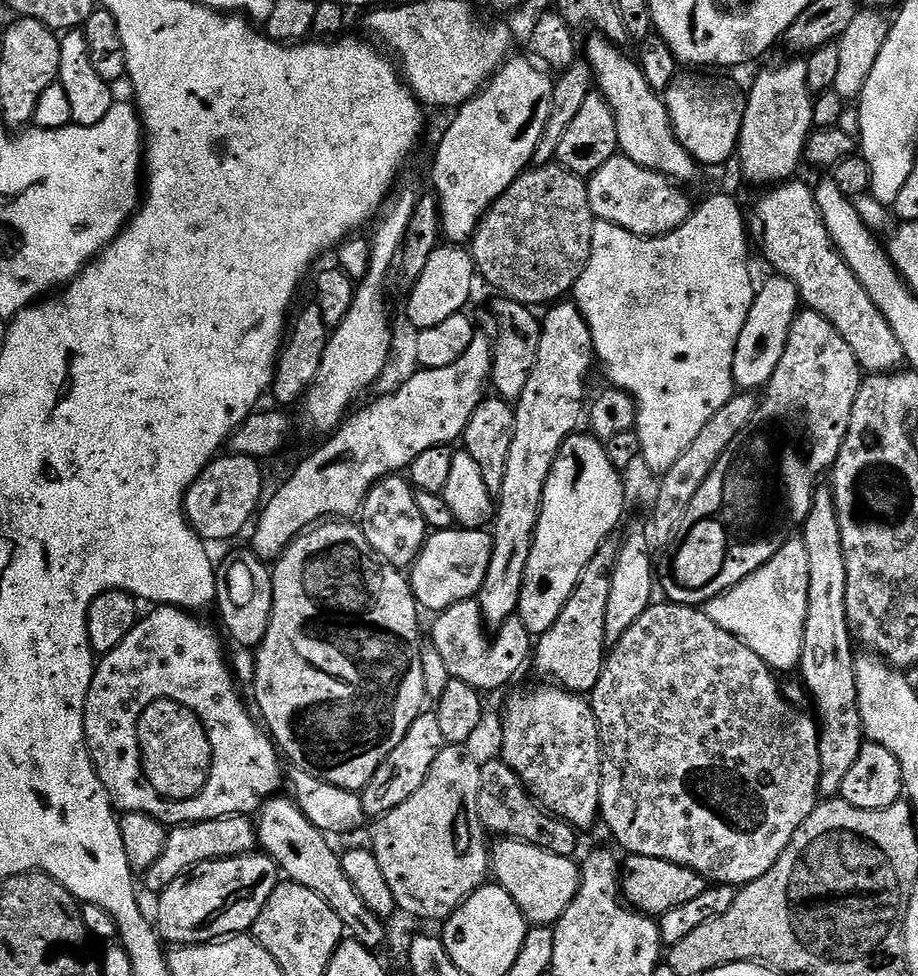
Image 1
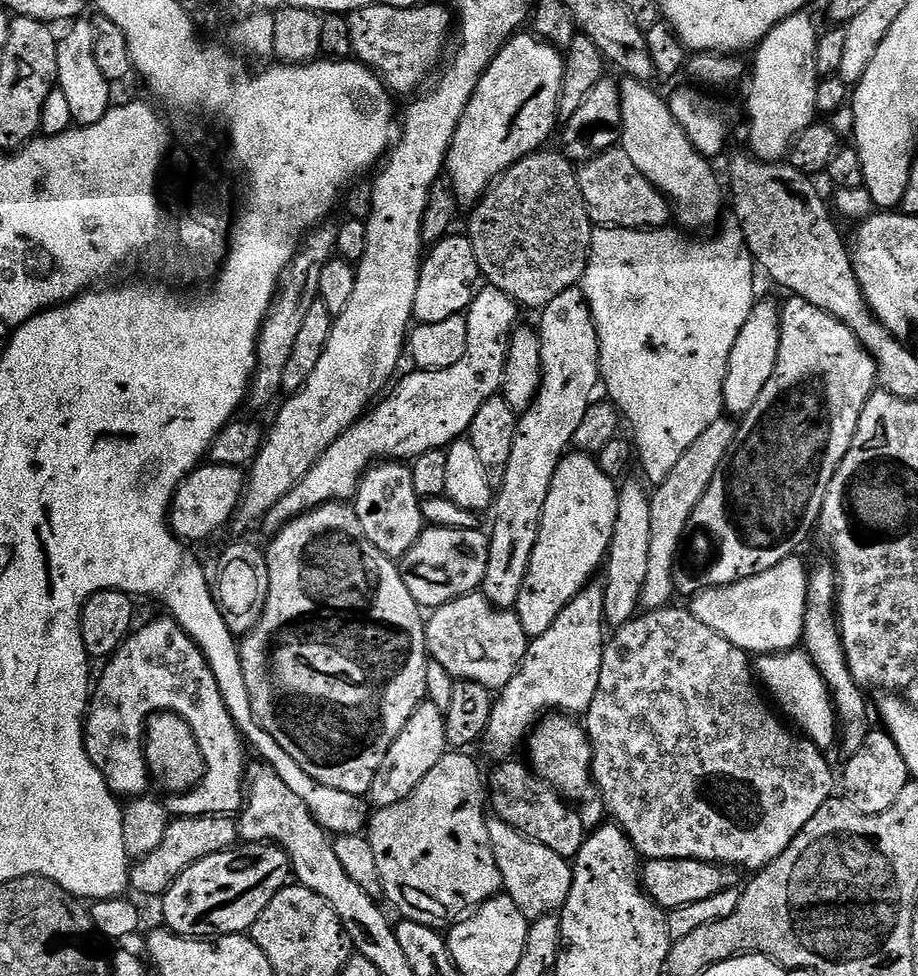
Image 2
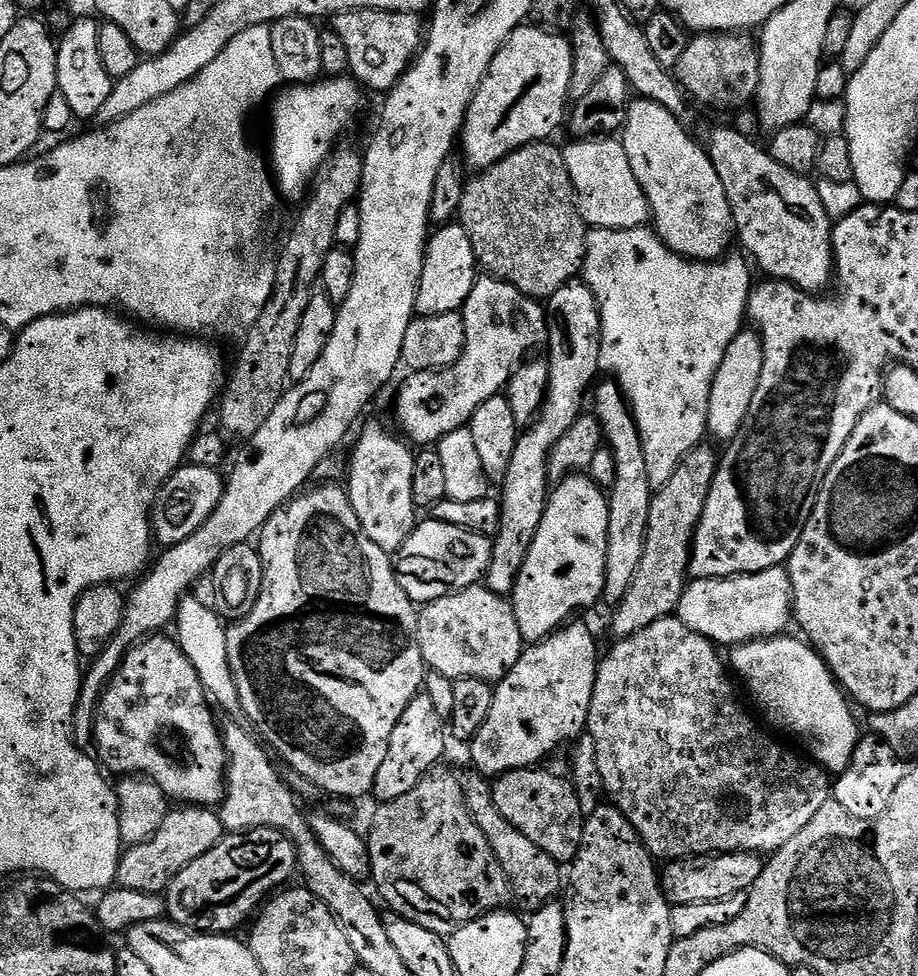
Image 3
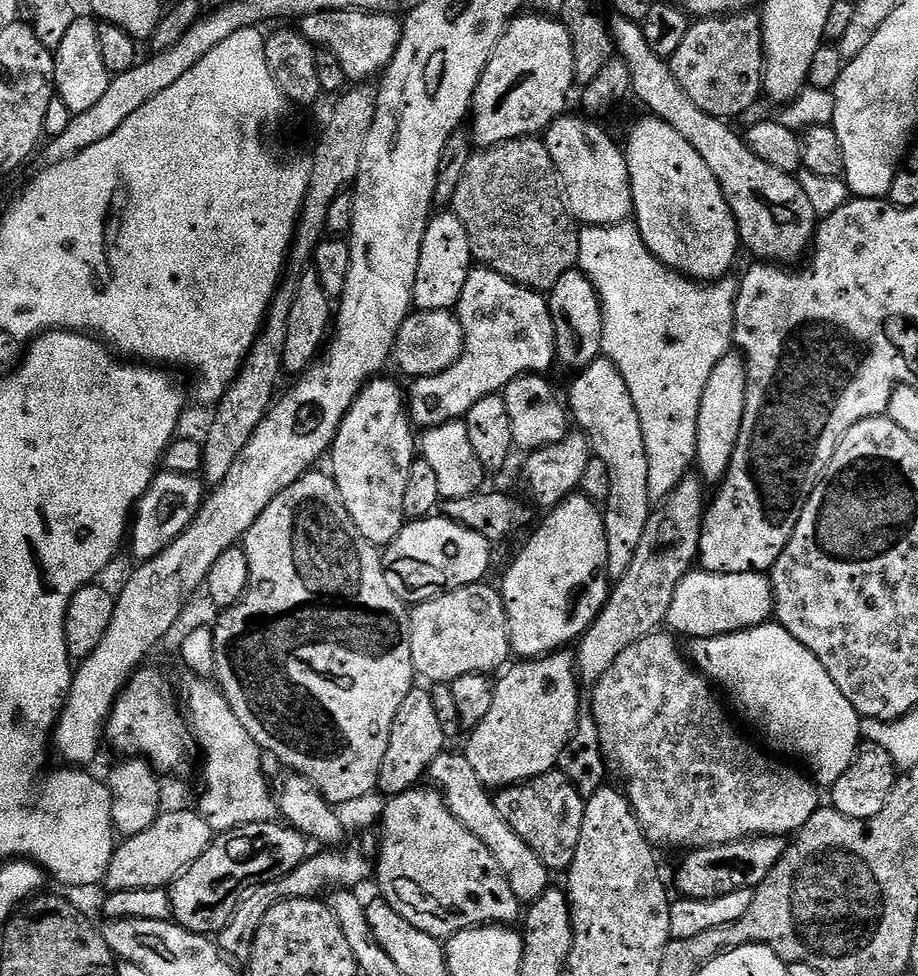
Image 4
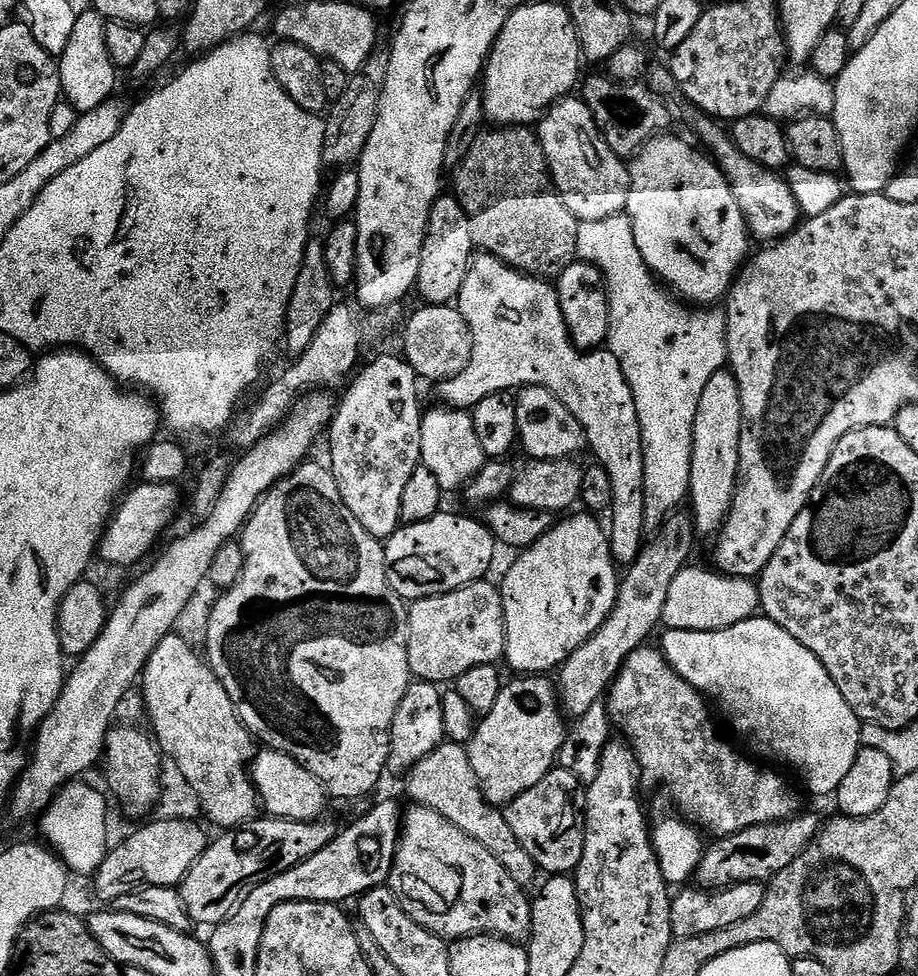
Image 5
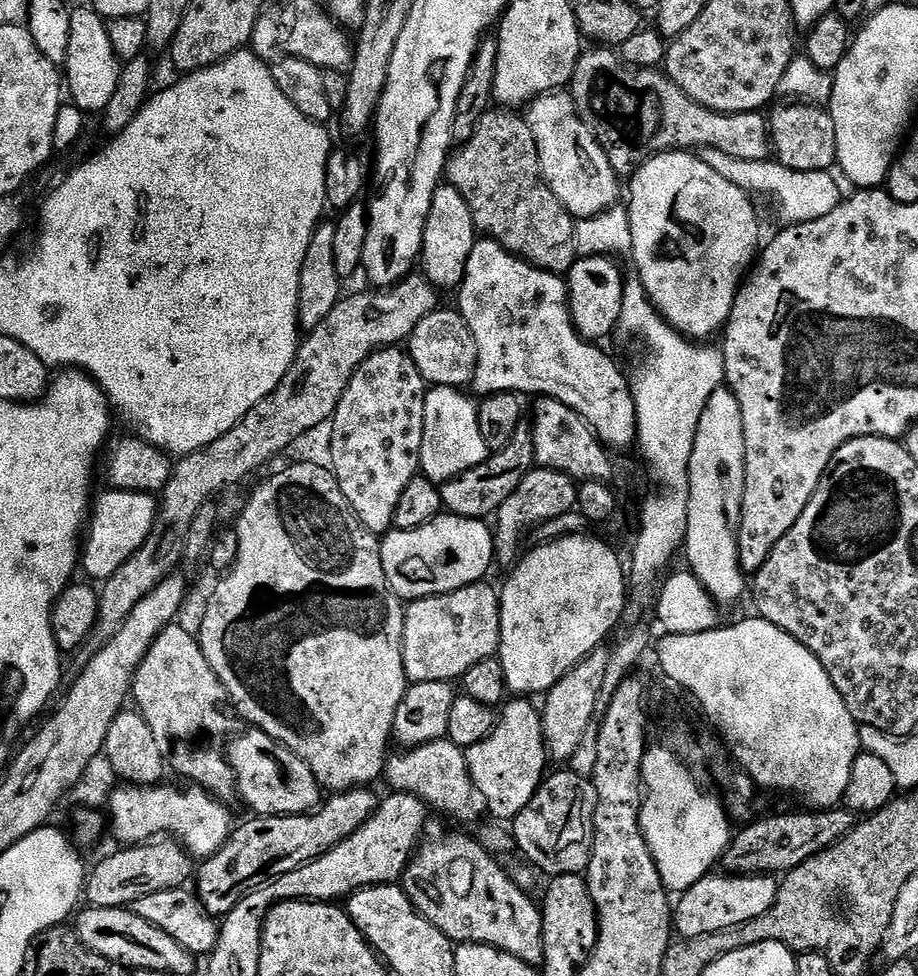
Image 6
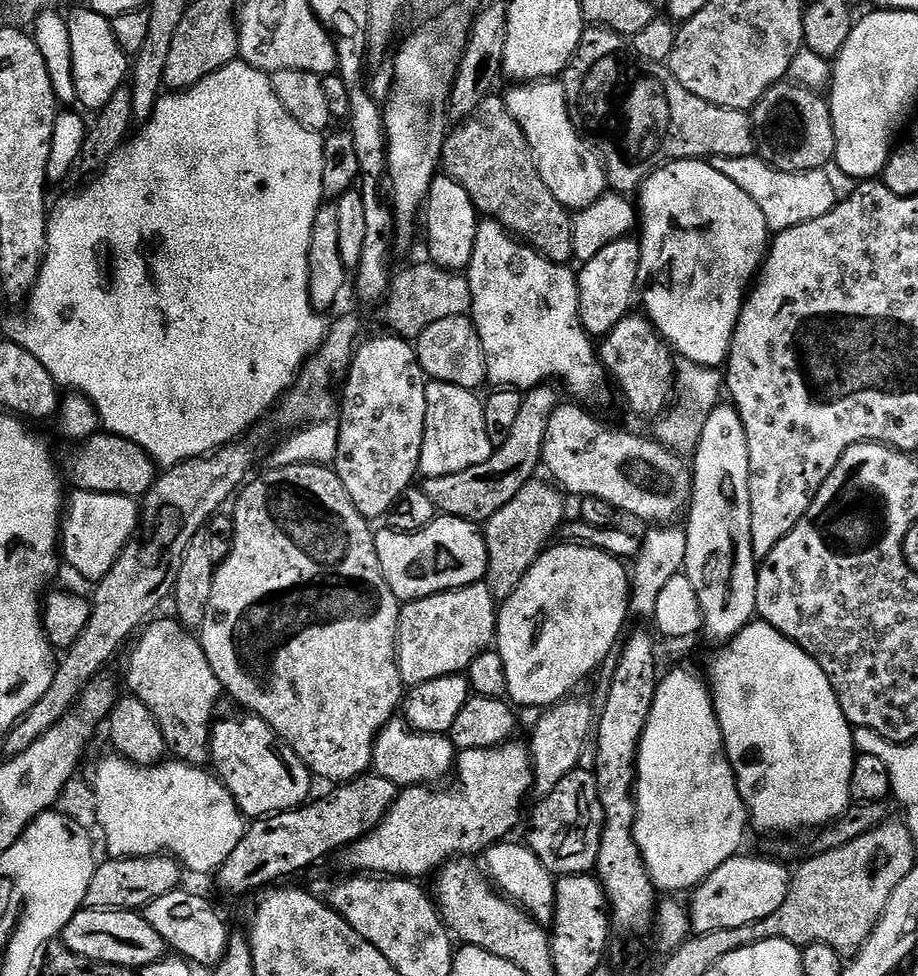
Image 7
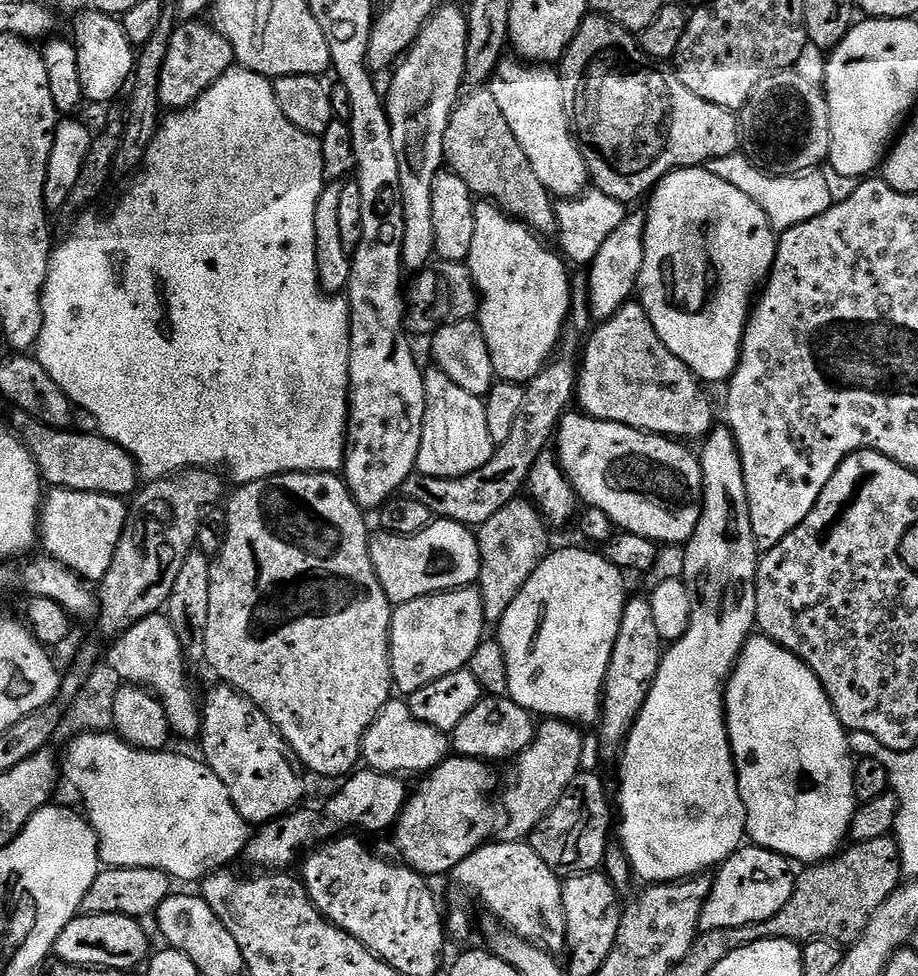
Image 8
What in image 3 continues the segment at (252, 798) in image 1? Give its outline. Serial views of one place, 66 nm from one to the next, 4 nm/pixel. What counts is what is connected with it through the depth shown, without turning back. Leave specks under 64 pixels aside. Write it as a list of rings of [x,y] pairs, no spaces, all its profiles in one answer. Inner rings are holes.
[[[149,636],[139,646],[133,647],[121,664],[119,672],[112,677],[110,686],[105,688],[104,695],[96,706],[92,726],[94,749],[96,748],[94,756],[109,773],[117,772],[120,778],[135,777],[132,776],[135,772],[141,772],[144,775],[141,777],[144,778],[154,778],[160,760],[156,760],[156,748],[152,748],[152,736],[156,736],[156,728],[160,728],[160,724],[176,724],[176,728],[184,728],[184,736],[188,736],[188,744],[192,744],[192,752],[196,752],[196,764],[192,764],[188,772],[176,772],[176,776],[172,776],[170,772],[163,775],[163,778],[169,779],[169,789],[165,795],[169,801],[179,802],[184,806],[216,806],[226,795],[226,744],[222,739],[222,732],[216,729],[216,724],[212,721],[213,709],[210,707],[208,694],[198,678],[198,670],[194,670],[190,658],[186,658],[179,643],[169,636]]]

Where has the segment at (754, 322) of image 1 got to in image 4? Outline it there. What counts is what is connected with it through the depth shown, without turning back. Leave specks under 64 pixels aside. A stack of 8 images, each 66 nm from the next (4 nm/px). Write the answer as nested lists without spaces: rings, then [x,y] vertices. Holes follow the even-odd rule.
[[[729,354],[722,362],[718,362],[718,366],[714,366],[714,374],[710,374],[710,382],[706,382],[706,390],[702,394],[694,464],[697,469],[700,467],[699,475],[712,486],[719,485],[727,476],[730,458],[734,458],[734,446],[738,442],[742,418],[746,414],[750,387],[748,371],[750,368],[743,355]]]

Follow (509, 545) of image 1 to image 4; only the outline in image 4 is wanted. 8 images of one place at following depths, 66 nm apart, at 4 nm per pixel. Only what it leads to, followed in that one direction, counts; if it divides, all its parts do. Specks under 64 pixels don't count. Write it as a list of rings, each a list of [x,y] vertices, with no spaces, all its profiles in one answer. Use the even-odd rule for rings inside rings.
[[[579,270],[562,274],[552,291],[547,293],[546,299],[554,322],[557,361],[561,365],[564,363],[568,368],[583,370],[595,360],[601,359],[604,311],[600,305],[600,295],[597,294],[588,275]]]

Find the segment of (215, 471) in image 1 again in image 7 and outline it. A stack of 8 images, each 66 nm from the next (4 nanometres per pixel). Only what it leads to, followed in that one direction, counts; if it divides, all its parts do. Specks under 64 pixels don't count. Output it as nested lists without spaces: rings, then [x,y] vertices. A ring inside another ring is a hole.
[[[73,491],[67,497],[62,513],[60,546],[62,560],[84,580],[99,582],[110,574],[114,562],[124,553],[124,547],[134,539],[140,527],[141,505],[131,496]]]

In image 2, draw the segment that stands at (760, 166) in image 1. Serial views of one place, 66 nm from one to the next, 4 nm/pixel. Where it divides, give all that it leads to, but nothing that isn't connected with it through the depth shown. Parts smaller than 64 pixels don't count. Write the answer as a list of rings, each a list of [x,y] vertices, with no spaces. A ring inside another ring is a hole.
[[[801,10],[776,24],[755,49],[756,61],[750,64],[752,85],[748,88],[748,144],[757,160],[780,162],[806,126],[817,123],[816,42],[818,27]]]

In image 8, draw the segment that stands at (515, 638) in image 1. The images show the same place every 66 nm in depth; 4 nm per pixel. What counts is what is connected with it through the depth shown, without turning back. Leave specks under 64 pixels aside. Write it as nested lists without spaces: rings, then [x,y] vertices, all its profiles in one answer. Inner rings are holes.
[[[476,586],[435,592],[432,596],[395,605],[388,639],[395,691],[407,694],[467,668],[470,658],[474,658],[474,650],[486,639],[484,627],[484,607]]]

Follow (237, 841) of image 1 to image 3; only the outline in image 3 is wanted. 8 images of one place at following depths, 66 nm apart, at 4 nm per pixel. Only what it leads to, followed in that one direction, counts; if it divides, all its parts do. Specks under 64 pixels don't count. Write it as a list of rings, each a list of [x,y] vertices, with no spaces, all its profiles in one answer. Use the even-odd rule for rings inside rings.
[[[180,806],[177,809],[177,812],[176,809],[169,811],[162,826],[149,840],[131,845],[121,855],[118,869],[119,887],[155,893],[163,889],[187,864],[206,855],[214,845],[220,843],[226,829],[221,824],[219,815],[211,807]]]

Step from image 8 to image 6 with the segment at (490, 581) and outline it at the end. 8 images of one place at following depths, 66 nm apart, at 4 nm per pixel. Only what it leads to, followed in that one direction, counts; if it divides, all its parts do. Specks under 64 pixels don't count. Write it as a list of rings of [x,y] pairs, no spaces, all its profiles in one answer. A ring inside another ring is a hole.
[[[537,466],[530,474],[526,474],[526,478],[522,478],[522,482],[518,485],[518,490],[514,490],[514,494],[510,494],[510,498],[506,498],[506,502],[502,502],[502,506],[496,511],[494,517],[495,563],[515,565],[522,555],[519,544],[523,542],[524,535],[527,532],[529,535],[540,524],[550,522],[550,518],[558,518],[558,514],[573,511],[576,507],[576,489],[577,485],[572,477],[549,468]]]

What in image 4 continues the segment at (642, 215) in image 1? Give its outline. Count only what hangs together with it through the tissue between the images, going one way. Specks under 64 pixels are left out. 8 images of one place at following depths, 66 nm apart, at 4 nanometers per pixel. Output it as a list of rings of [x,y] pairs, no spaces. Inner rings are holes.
[[[565,114],[544,134],[545,144],[560,175],[560,187],[568,202],[568,211],[584,226],[623,224],[634,212],[630,170],[626,166],[624,148],[616,145],[596,125],[599,123],[583,119]]]

